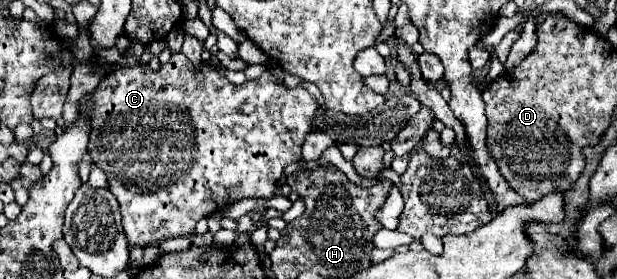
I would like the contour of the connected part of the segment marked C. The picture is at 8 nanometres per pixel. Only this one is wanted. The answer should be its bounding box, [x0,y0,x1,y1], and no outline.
[79,51,319,245]

